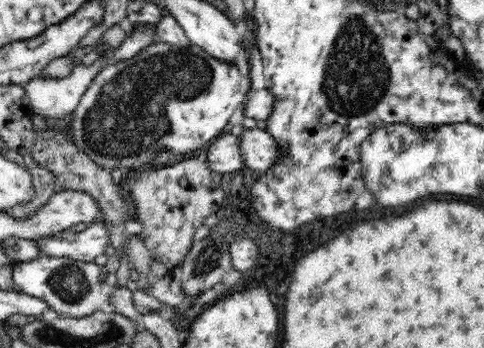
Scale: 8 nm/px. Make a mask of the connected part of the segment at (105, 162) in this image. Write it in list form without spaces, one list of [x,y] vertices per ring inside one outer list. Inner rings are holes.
[[[159,41],[140,51],[136,58],[104,66],[92,79],[63,134],[69,136],[71,143],[82,154],[110,173],[117,168],[128,170],[148,164],[158,152],[166,150],[172,156],[196,153],[196,150],[224,134],[234,110],[242,108],[244,94],[250,85],[247,64],[248,60],[244,62],[244,67],[231,66],[209,56],[199,46],[177,49]]]

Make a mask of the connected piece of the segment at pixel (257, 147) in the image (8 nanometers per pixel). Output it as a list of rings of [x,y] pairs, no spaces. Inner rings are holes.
[[[244,129],[240,136],[241,156],[247,166],[264,174],[280,161],[280,143],[266,129]]]

